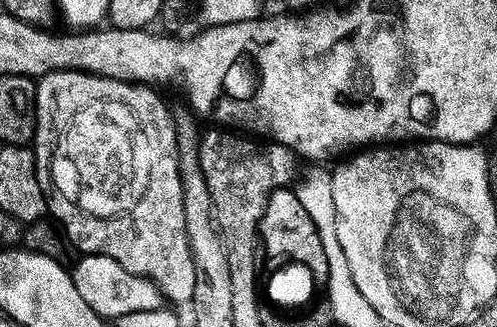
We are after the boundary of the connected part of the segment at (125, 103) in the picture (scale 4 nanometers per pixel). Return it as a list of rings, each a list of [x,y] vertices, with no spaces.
[[[49,71],[36,80],[37,84],[37,128],[33,130],[33,153],[37,157],[37,174],[43,177],[47,188],[47,211],[52,218],[65,226],[67,237],[78,252],[86,255],[106,255],[117,259],[123,269],[136,275],[144,275],[160,289],[170,304],[192,304],[195,293],[195,265],[187,237],[187,221],[183,217],[183,185],[177,159],[177,124],[174,112],[165,107],[145,107],[145,99],[137,95],[138,84],[124,79],[108,79],[92,75],[88,71]]]

